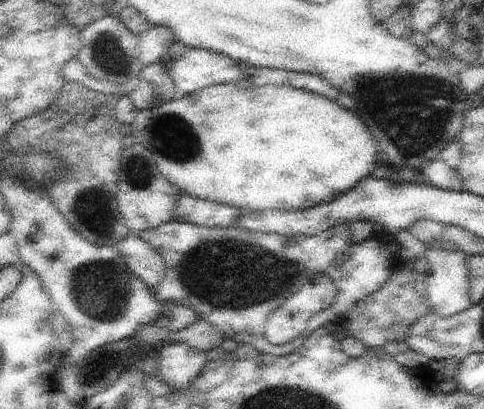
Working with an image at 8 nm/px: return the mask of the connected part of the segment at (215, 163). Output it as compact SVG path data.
M212 85L212 87L200 89L192 95L172 99L168 103L158 103L152 107L150 119L144 127L144 143L142 145L152 155L152 161L160 169L162 177L166 177L172 185L176 185L182 195L192 195L192 197L198 197L204 201L214 201L220 205L232 205L238 209L252 209L252 211L270 211L270 209L302 211L302 209L310 209L314 205L326 205L326 203L342 197L342 193L354 189L356 183L370 177L370 171L376 167L376 161L378 161L376 159L378 145L372 139L366 125L354 113L346 111L340 103L330 101L328 97L322 97L318 93L310 93L306 89L296 89L292 85L264 85L264 87L250 87L250 89L242 89L238 85Z

